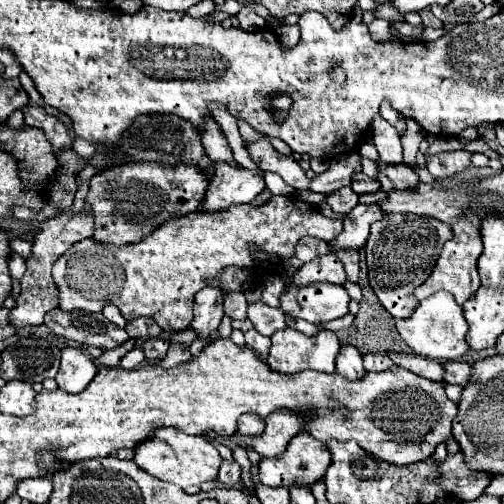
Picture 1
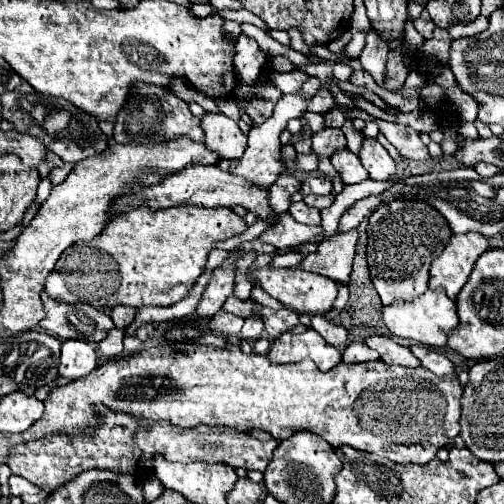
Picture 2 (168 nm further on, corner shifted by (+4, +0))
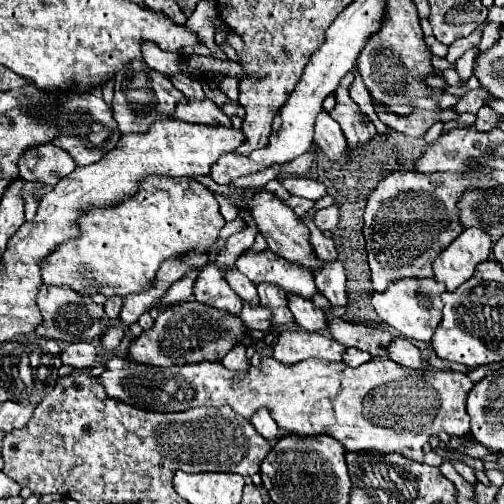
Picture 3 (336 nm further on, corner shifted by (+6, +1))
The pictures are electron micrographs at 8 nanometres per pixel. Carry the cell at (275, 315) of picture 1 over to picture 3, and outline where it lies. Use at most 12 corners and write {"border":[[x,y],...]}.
{"border":[[213,262],[203,268],[193,296],[239,316],[243,300]]}

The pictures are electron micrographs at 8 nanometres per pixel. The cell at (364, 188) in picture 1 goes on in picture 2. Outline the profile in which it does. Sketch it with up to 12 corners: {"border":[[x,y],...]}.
{"border":[[349,149],[331,155],[345,185],[367,179],[359,157]]}

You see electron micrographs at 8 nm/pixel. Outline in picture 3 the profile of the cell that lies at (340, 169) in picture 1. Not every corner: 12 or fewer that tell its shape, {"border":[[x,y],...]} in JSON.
{"border":[[297,176],[281,178],[293,194],[309,200],[327,196],[325,184]]}

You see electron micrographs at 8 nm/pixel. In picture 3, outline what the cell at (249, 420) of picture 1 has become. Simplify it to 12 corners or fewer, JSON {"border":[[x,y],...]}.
{"border":[[265,408],[253,414],[251,424],[263,438],[277,438],[279,428]]}

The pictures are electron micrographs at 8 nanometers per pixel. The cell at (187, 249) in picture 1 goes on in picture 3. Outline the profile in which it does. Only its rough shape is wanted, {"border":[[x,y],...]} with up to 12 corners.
{"border":[[193,178],[81,218],[41,264],[81,296],[145,292],[225,226]]}

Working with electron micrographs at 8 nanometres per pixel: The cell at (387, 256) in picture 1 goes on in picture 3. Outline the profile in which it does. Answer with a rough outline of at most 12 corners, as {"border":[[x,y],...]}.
{"border":[[491,168],[393,172],[363,226],[375,292],[431,278],[463,232],[455,208]]}

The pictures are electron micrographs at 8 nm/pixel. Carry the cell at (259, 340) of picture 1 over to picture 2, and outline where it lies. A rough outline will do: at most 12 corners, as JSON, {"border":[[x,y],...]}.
{"border":[[261,317],[245,319],[241,337],[245,341],[257,341],[263,335]]}

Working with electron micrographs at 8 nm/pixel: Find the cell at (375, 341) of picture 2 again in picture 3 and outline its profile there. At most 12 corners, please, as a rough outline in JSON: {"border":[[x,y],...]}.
{"border":[[329,316],[329,330],[343,346],[389,358],[391,332]]}

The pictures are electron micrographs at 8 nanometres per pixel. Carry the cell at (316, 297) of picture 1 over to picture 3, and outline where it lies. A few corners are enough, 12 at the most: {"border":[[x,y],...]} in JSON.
{"border":[[247,250],[237,270],[253,284],[267,282],[311,300],[309,268],[271,250]]}

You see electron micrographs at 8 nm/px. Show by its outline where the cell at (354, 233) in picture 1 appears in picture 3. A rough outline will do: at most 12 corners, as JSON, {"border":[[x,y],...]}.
{"border":[[319,260],[315,284],[333,306],[345,306],[341,260]]}

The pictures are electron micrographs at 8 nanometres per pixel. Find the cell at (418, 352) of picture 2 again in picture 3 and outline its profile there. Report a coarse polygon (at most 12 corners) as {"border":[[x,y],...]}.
{"border":[[393,338],[387,346],[391,360],[425,370],[423,352],[407,338]]}

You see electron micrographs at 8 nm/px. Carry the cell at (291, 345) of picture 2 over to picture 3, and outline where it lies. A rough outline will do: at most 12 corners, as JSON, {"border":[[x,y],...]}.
{"border":[[319,332],[279,334],[273,358],[297,364],[305,358],[341,362],[345,348]]}

